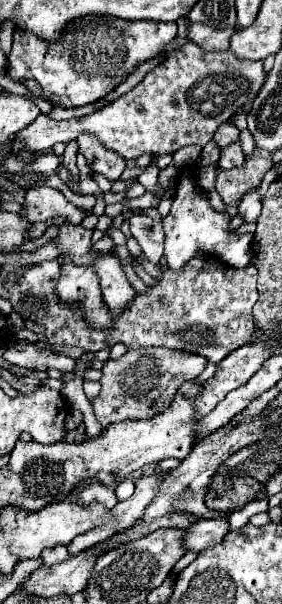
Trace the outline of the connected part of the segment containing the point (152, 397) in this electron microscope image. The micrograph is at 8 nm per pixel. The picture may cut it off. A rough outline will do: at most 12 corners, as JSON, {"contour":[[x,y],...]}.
{"contour":[[129,348],[103,366],[103,428],[151,419],[209,360]]}

